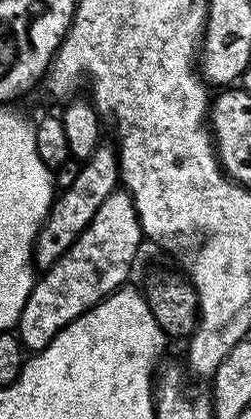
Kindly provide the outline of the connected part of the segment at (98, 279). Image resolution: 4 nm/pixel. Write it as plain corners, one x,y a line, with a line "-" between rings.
117,189
98,205
98,213
94,213
90,225
82,229
78,241
74,241
74,245
70,245
70,249
66,249
66,253
39,276
36,284
31,284
32,292
25,297
24,308
18,311
20,346
25,352
46,350
63,327
70,326
76,318
87,316
91,307
125,286
129,282
132,262
140,251
140,239
140,218
132,196

